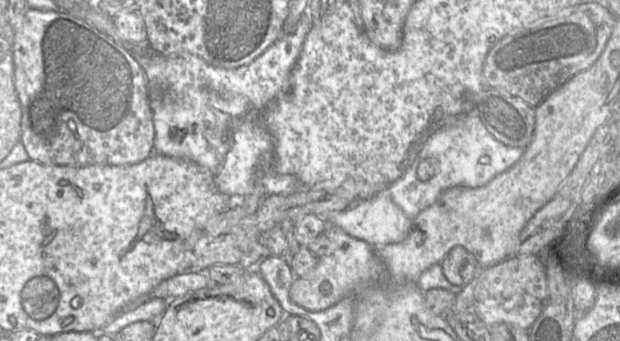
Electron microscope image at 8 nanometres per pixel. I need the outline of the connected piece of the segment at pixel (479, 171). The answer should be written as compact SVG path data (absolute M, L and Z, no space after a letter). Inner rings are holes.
M474 107L457 122L430 136L406 172L389 186L388 192L393 202L413 220L421 211L434 204L447 189L457 186L478 188L486 185L511 168L521 158L524 150L525 148L508 146L495 139ZM427 158L436 160L436 174L421 181L417 176L417 159Z

